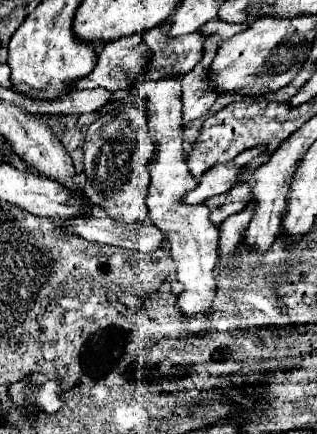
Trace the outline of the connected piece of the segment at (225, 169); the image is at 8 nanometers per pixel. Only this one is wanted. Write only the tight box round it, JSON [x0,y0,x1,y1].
[185,146,267,204]

